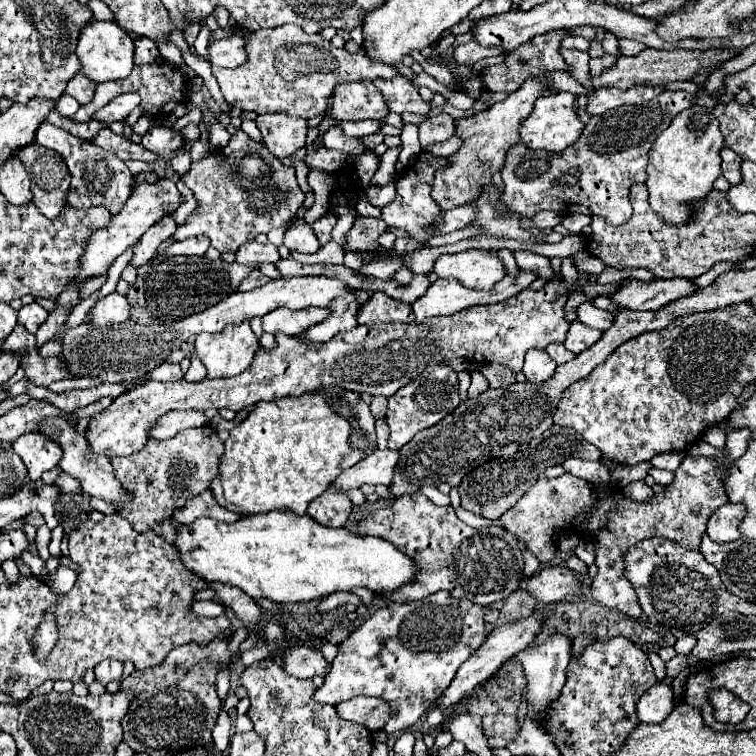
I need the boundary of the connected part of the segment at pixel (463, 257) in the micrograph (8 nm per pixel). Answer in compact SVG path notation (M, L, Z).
M477 249L441 255L435 261L433 271L443 279L453 277L469 289L491 289L497 281L505 277L505 269L497 253L483 253Z

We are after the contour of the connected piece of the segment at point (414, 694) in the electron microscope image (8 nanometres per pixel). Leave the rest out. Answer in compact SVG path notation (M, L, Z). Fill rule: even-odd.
M437 591L431 597L411 603L387 603L379 607L367 621L363 621L341 645L339 653L331 663L329 677L321 689L315 691L319 703L339 705L355 695L383 697L391 703L391 719L385 724L385 733L403 731L419 721L423 713L431 709L431 703L447 689L457 669L465 659L469 659L485 641L485 609L471 603L469 599L455 599L445 591Z

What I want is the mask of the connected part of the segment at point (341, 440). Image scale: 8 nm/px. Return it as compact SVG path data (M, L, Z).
M325 387L297 397L289 395L275 401L259 401L249 417L229 431L225 453L219 461L219 473L211 481L211 493L221 507L241 515L273 509L293 509L297 515L305 515L315 497L319 497L345 469L359 463L375 449L375 419L359 393L341 387Z

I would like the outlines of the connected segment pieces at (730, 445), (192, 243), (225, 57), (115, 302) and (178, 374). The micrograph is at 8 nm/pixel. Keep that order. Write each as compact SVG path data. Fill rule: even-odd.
M737 429L733 433L727 435L727 447L725 447L725 453L731 461L735 461L737 457L741 457L747 449L747 441L751 437L751 431L749 429Z
M199 235L199 237L193 237L193 239L171 243L165 249L165 253L167 255L205 255L207 249L209 249L209 239L205 235Z
M229 37L229 39L213 39L209 41L209 63L219 67L239 67L245 61L245 39Z
M111 293L97 301L91 309L91 325L117 325L129 319L129 303L123 295Z
M163 363L163 365L159 365L159 367L151 373L151 379L163 381L163 383L167 383L167 381L181 381L181 379L183 379L183 371L181 371L179 365Z

